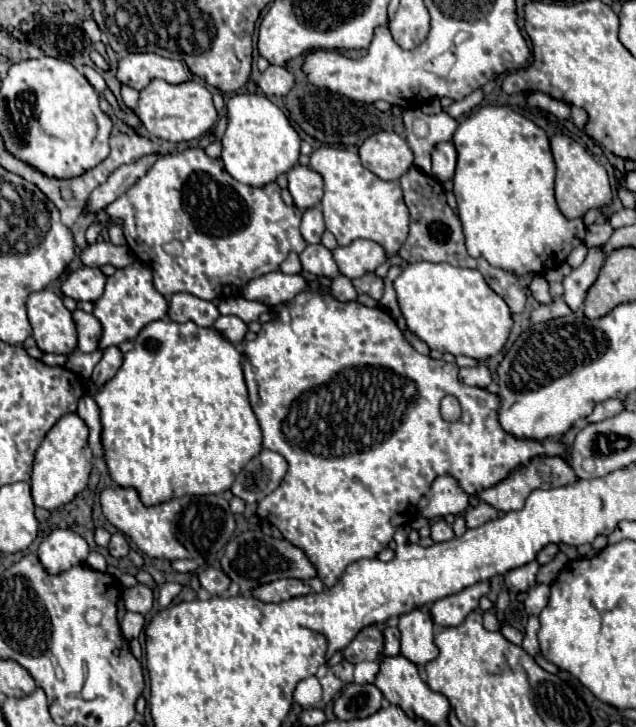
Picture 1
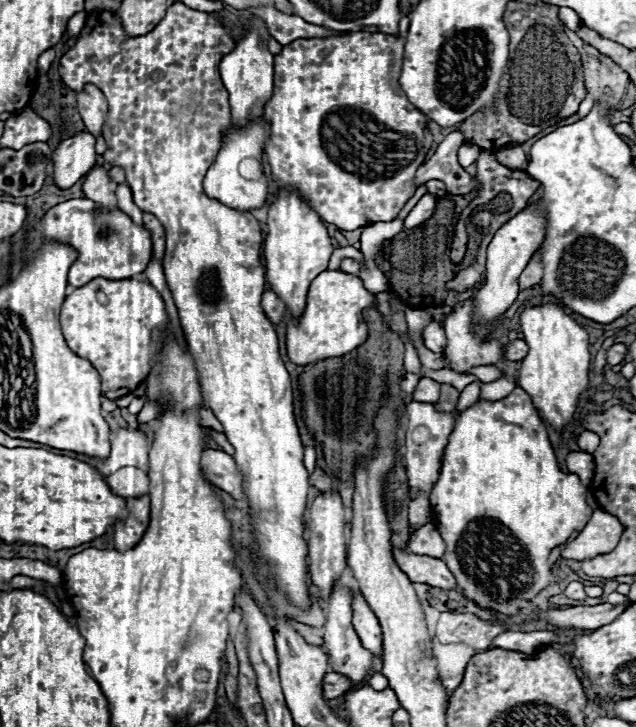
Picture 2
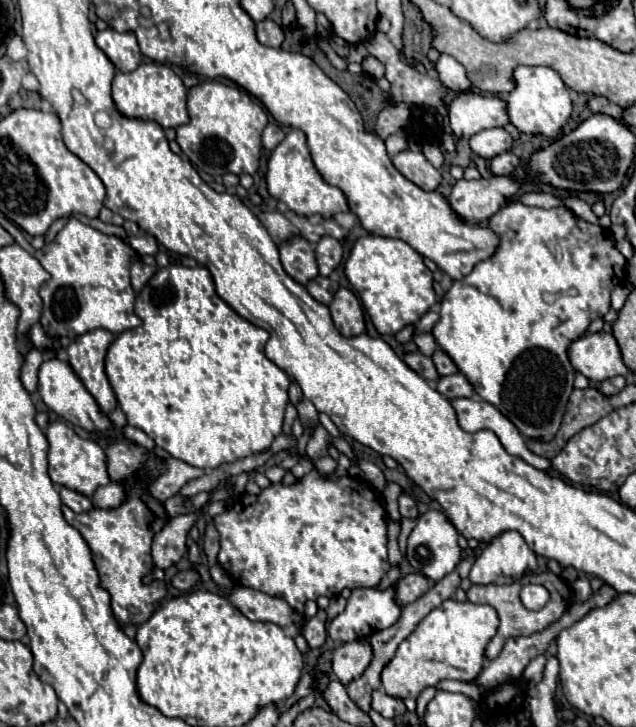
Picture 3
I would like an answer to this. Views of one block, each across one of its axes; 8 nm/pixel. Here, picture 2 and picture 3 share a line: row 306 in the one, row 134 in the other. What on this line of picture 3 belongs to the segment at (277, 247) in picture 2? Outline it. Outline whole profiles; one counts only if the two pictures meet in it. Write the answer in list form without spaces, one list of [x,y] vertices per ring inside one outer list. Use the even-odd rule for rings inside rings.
[[[290,130],[286,138],[274,148],[268,160],[268,172],[266,172],[268,192],[276,200],[282,200],[292,212],[298,216],[314,216],[320,214],[322,218],[332,218],[340,212],[348,212],[348,200],[342,190],[330,186],[324,182],[324,178],[318,174],[310,150],[306,146],[306,136],[302,130]]]

